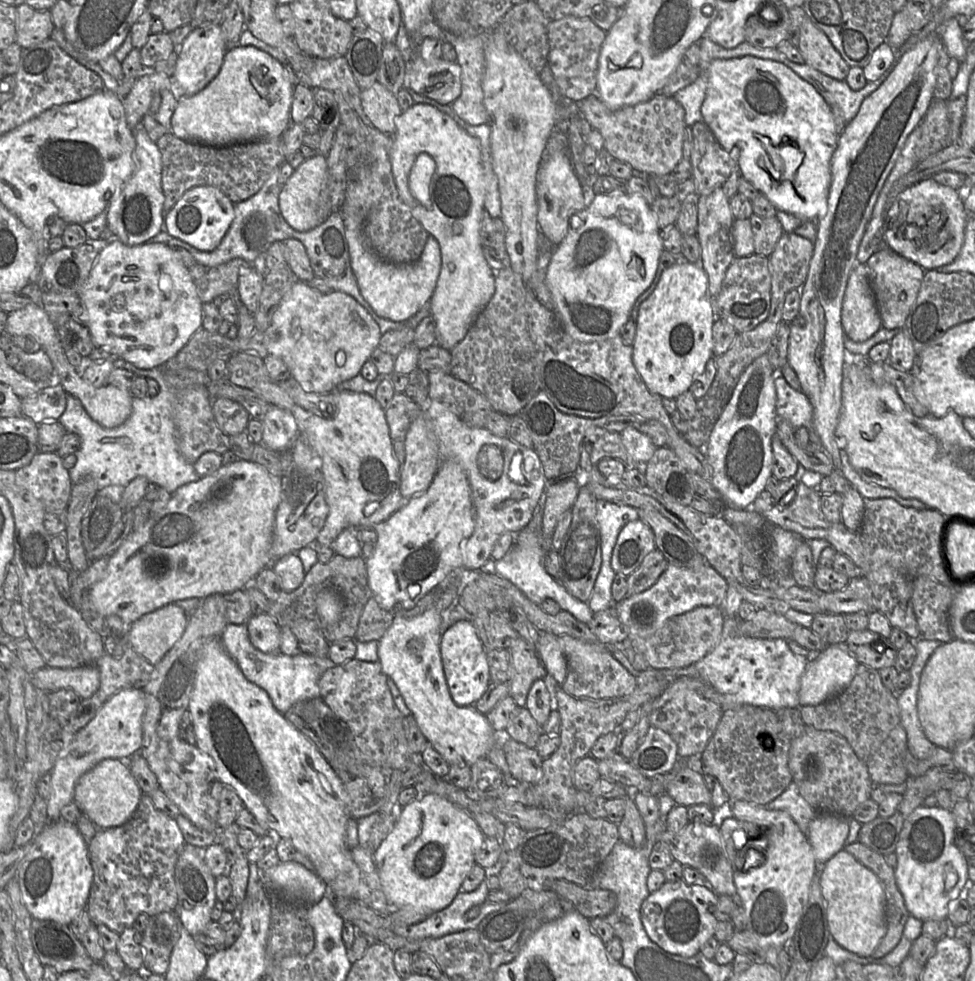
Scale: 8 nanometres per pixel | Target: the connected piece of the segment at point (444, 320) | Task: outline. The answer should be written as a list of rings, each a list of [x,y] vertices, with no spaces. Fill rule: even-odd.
[[[414,103],[395,117],[395,133],[392,140],[390,162],[400,198],[423,228],[437,240],[440,247],[441,270],[428,304],[435,321],[436,345],[452,350],[467,334],[495,292],[495,271],[488,266],[479,240],[485,199],[480,145],[457,120],[425,103]]]

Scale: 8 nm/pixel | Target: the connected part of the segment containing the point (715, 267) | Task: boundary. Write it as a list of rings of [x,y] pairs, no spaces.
[[[722,187],[716,188],[707,195],[699,196],[696,235],[701,246],[700,265],[707,274],[708,292],[712,298],[716,298],[719,294],[725,273],[736,257],[731,234],[734,220],[729,199]]]

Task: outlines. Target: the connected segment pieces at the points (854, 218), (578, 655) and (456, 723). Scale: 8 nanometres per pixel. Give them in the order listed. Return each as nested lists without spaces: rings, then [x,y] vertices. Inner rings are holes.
[[[930,35],[918,41],[912,49],[897,61],[889,77],[880,87],[864,99],[856,117],[847,123],[839,135],[837,147],[831,159],[831,185],[827,199],[827,211],[817,221],[817,237],[809,264],[808,275],[801,291],[798,314],[790,323],[787,362],[796,373],[801,391],[813,407],[813,429],[819,436],[825,451],[840,470],[840,450],[835,430],[841,413],[841,386],[846,350],[841,310],[849,275],[858,264],[857,253],[866,227],[871,219],[877,198],[894,168],[908,136],[925,118],[933,100],[937,81],[938,52],[942,39]]]
[[[561,635],[558,639],[567,661],[567,676],[561,684],[566,693],[580,699],[604,699],[626,696],[635,689],[636,676],[616,660],[609,649],[570,635]]]
[[[432,607],[421,615],[410,619],[395,618],[392,625],[378,641],[378,661],[383,672],[396,684],[419,729],[432,747],[450,765],[466,763],[471,767],[477,760],[487,757],[492,747],[501,747],[511,737],[506,730],[495,731],[486,715],[480,713],[474,705],[458,706],[453,701],[440,655],[441,612],[437,607]]]

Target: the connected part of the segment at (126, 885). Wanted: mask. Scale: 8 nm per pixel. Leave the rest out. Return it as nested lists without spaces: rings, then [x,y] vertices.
[[[147,794],[142,795],[135,813],[125,824],[99,830],[88,844],[94,876],[86,909],[92,923],[105,925],[120,934],[132,928],[135,919],[142,913],[152,917],[161,912],[175,912],[177,893],[174,869],[185,844],[176,820],[157,810]]]

